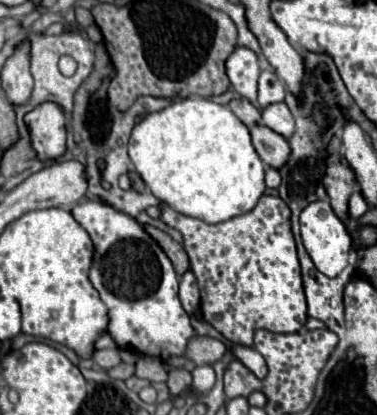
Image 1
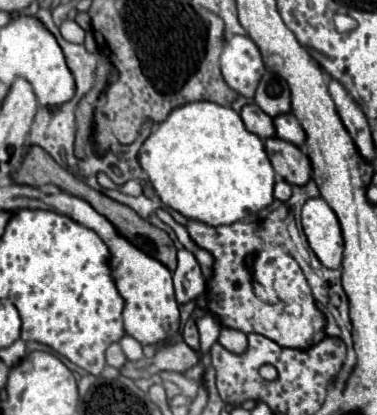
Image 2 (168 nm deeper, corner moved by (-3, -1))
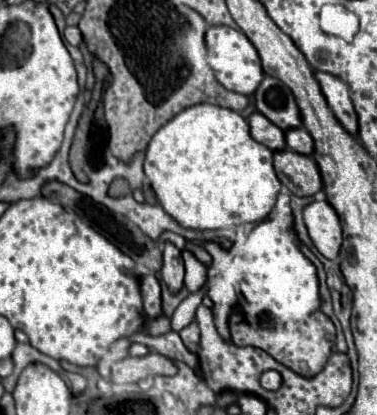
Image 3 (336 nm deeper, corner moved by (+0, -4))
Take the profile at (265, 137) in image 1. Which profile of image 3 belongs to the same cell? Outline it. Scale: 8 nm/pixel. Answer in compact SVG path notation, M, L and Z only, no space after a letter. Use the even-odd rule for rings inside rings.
M291 149L275 151L273 153L273 165L277 171L277 177L283 185L289 187L293 195L309 197L321 191L321 175L315 165L315 161L307 155L299 155Z

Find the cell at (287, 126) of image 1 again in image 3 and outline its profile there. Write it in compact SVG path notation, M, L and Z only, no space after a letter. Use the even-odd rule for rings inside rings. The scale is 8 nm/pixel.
M295 127L295 129L285 131L285 143L289 149L303 153L303 155L311 155L311 151L313 151L313 139L303 127Z

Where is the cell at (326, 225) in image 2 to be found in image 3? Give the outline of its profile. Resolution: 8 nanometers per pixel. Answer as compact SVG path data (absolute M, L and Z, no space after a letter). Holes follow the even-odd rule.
M313 201L303 209L303 221L317 251L335 261L341 247L341 223L335 209L327 201Z

